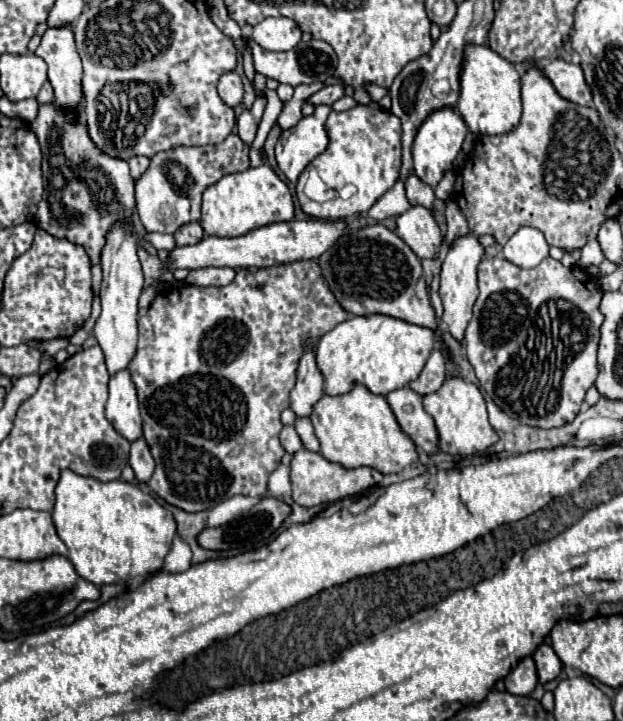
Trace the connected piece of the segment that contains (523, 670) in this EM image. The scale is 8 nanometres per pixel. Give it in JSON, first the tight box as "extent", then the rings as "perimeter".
{"extent":[504,657,538,695],"perimeter":[[[524,657],[520,665],[504,679],[506,691],[512,695],[530,695],[538,683],[536,679],[536,665],[532,657]]]}

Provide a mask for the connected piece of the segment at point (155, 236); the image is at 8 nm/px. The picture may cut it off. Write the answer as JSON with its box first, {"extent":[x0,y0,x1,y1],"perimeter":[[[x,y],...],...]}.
{"extent":[148,233,176,251],"perimeter":[[[150,233],[150,235],[148,235],[148,239],[150,239],[150,243],[152,243],[158,251],[162,251],[162,249],[172,251],[172,249],[176,247],[176,243],[174,243],[174,237],[172,237],[172,235],[164,235],[164,233]]]}

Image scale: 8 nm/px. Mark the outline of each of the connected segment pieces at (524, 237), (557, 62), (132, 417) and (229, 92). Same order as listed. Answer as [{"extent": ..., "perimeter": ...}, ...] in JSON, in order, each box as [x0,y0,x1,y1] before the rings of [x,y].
[{"extent":[504,227,548,269],"perimeter":[[[522,227],[504,245],[504,257],[522,269],[534,269],[544,257],[548,257],[548,243],[538,229]]]},{"extent":[528,59,590,105],"perimeter":[[[554,59],[554,61],[550,61],[550,65],[540,65],[538,61],[528,63],[528,69],[530,67],[538,67],[540,73],[556,87],[560,97],[564,97],[572,103],[578,103],[578,105],[590,103],[590,89],[584,81],[580,65],[566,63],[564,59]]]},{"extent":[106,373,142,443],"perimeter":[[[118,373],[116,377],[110,377],[108,383],[108,405],[106,405],[106,419],[114,425],[114,429],[134,443],[142,437],[142,419],[136,399],[136,387],[130,379],[130,373]]]},{"extent":[218,71,242,107],"perimeter":[[[228,71],[218,79],[218,95],[230,107],[236,107],[242,101],[242,79],[236,71]]]}]

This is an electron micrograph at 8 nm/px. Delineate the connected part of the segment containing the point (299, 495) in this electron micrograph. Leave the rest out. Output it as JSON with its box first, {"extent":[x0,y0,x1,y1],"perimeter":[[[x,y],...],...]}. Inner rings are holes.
{"extent":[290,449,376,507],"perimeter":[[[300,449],[294,455],[290,465],[290,481],[292,481],[292,499],[302,507],[316,507],[322,503],[334,503],[348,495],[362,495],[366,489],[376,487],[372,469],[344,469],[342,465],[326,461],[320,453],[312,453],[308,449]]]}

